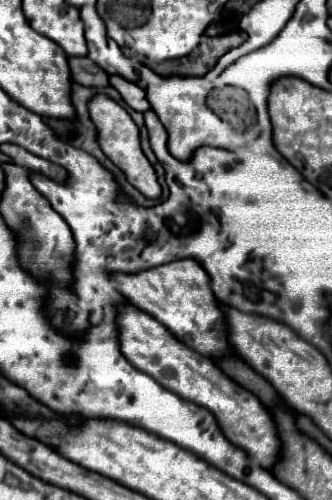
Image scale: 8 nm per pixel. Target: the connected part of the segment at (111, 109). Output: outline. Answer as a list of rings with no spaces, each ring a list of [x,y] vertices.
[[[97,94],[97,98],[93,98],[93,102],[89,104],[89,114],[91,114],[91,120],[95,122],[95,126],[99,130],[99,144],[101,144],[101,150],[105,152],[105,156],[127,176],[127,182],[133,184],[145,198],[149,198],[149,200],[159,198],[161,196],[161,184],[157,182],[155,168],[151,166],[151,162],[145,158],[145,154],[141,150],[139,128],[131,120],[127,110],[123,106],[119,106],[117,102],[113,102],[111,98]]]

